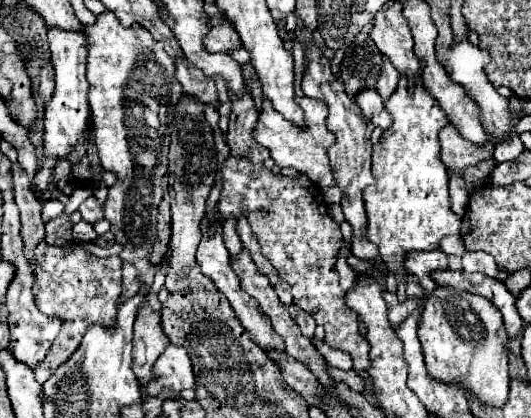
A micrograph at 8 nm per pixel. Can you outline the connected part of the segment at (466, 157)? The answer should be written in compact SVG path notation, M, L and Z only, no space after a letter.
M445 125L439 131L439 141L441 141L441 159L445 163L445 167L451 173L459 173L463 175L463 171L483 159L489 159L493 155L493 147L495 143L491 141L491 145L487 145L487 149L475 149L475 145L471 145L467 139L463 139L453 125Z

